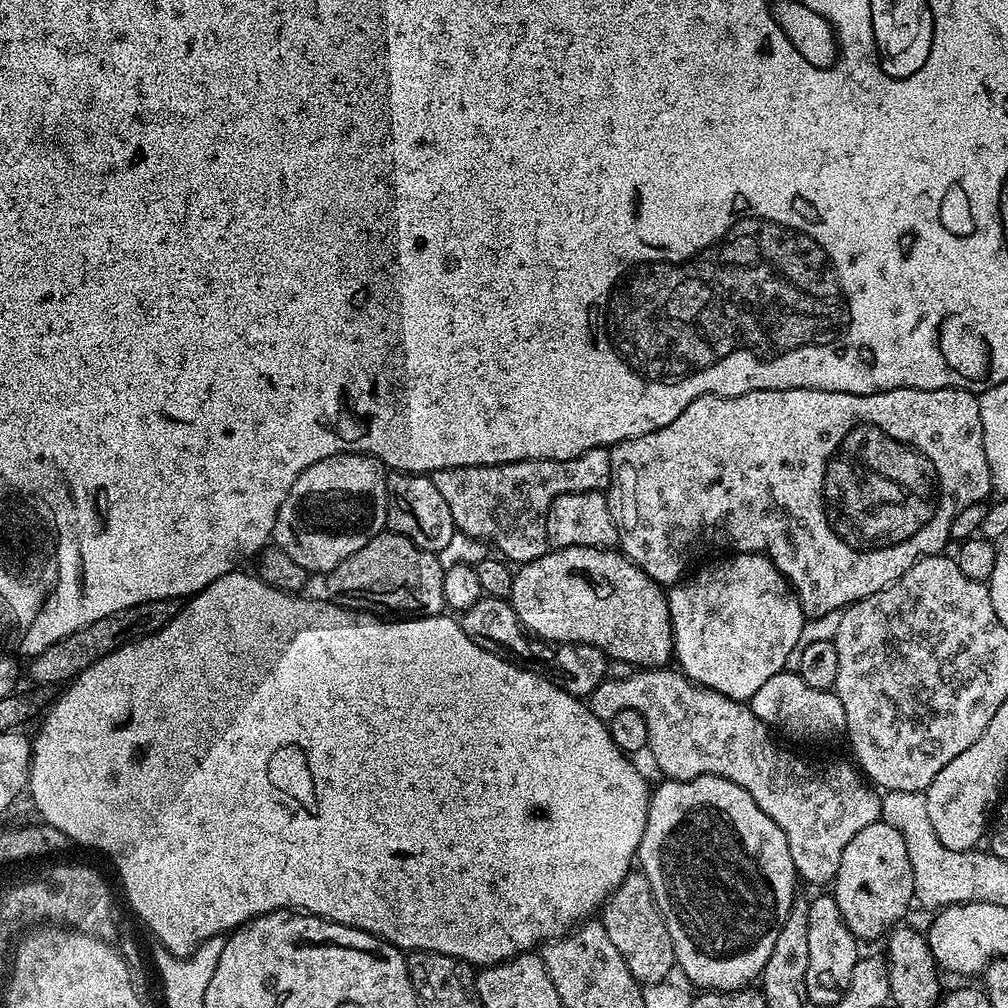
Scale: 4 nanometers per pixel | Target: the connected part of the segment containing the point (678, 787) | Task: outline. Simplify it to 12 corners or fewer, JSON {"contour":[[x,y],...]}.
{"contour":[[721,776],[651,789],[638,868],[697,989],[759,977],[798,894]]}

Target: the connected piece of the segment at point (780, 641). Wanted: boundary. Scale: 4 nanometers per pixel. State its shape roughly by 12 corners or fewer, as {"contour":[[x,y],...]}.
{"contour":[[759,552],[667,589],[674,660],[748,702],[806,617]]}

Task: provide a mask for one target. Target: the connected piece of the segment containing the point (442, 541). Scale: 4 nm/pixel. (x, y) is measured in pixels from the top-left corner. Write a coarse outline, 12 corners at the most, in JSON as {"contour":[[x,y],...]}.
{"contour":[[387,473],[387,527],[427,552],[457,535],[431,475]]}

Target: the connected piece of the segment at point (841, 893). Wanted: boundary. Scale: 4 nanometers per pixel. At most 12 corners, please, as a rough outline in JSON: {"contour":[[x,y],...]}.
{"contour":[[894,826],[858,830],[834,895],[857,941],[914,904],[910,854]]}

